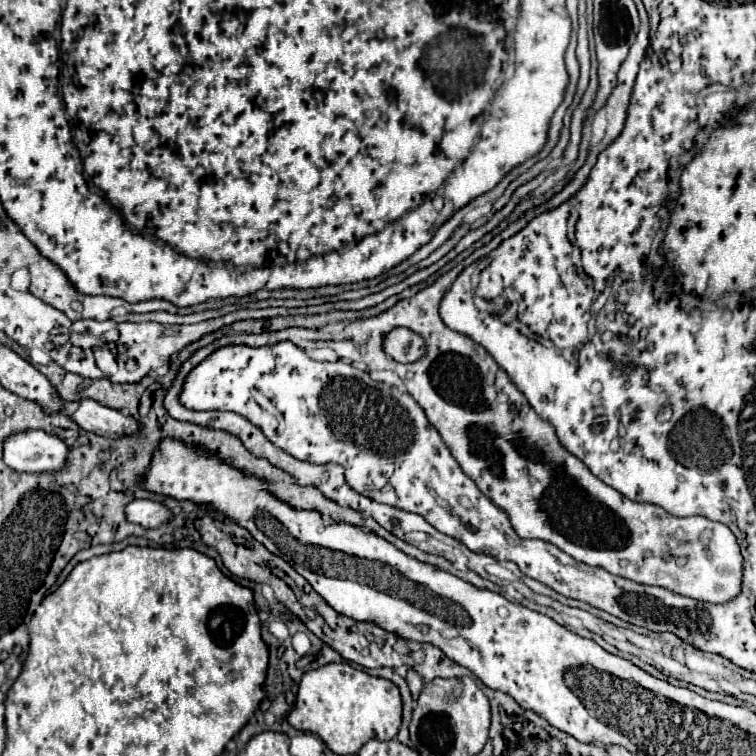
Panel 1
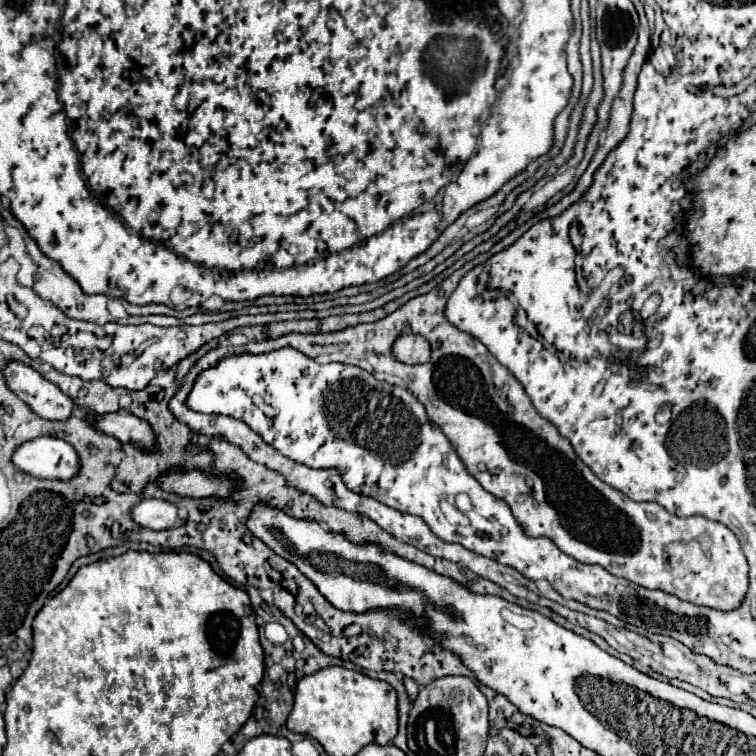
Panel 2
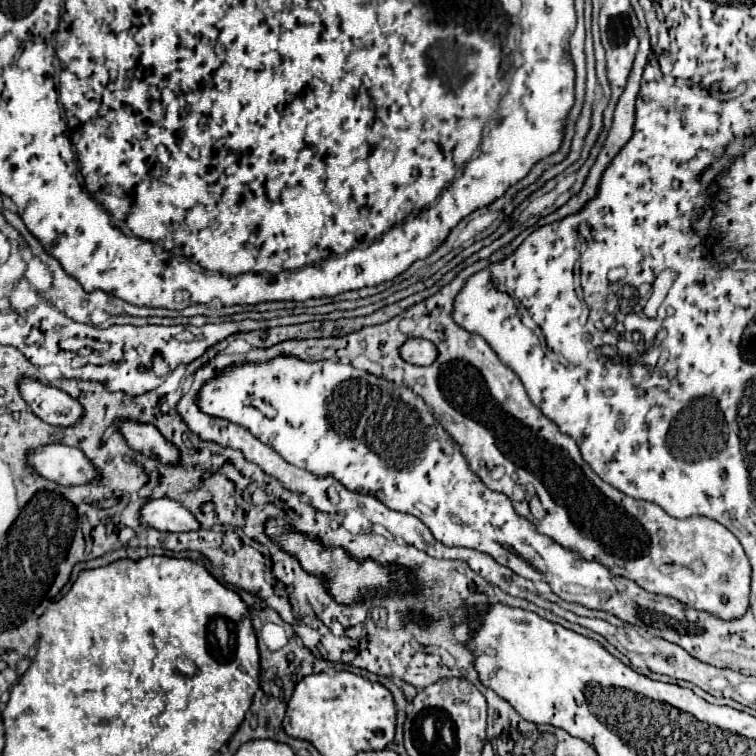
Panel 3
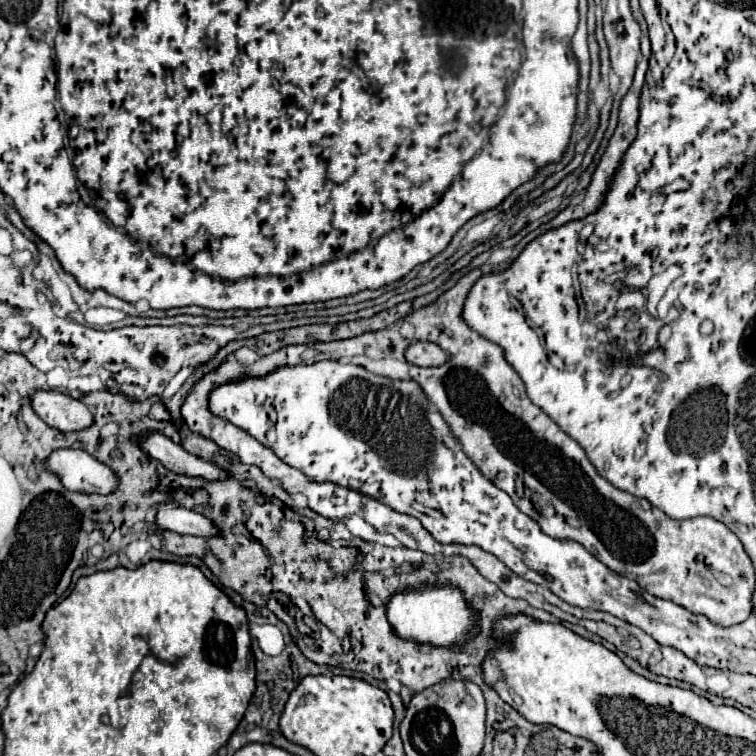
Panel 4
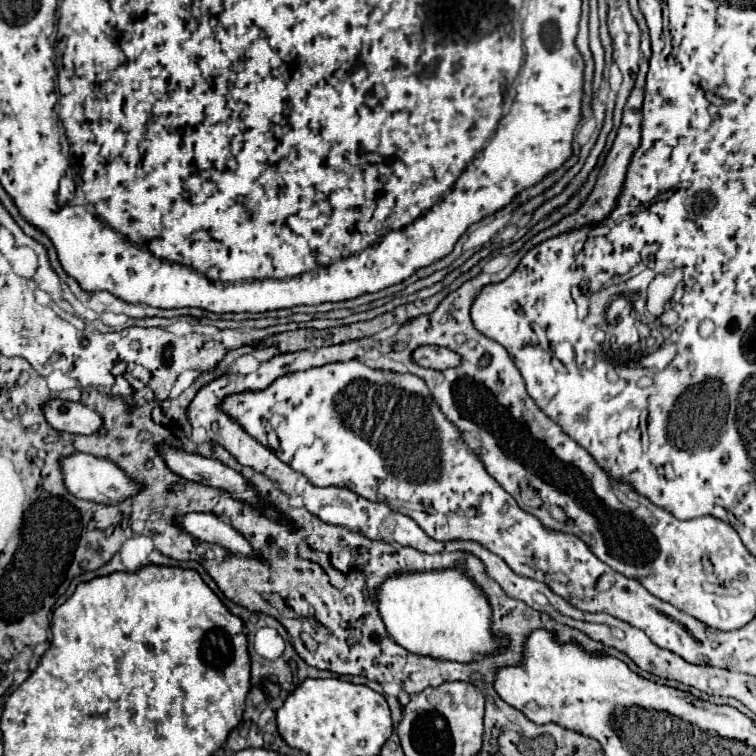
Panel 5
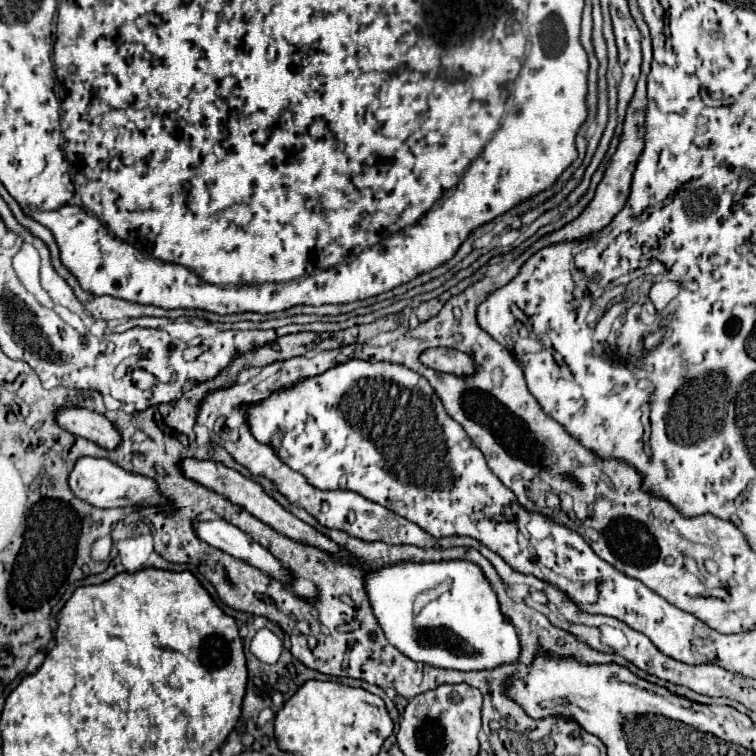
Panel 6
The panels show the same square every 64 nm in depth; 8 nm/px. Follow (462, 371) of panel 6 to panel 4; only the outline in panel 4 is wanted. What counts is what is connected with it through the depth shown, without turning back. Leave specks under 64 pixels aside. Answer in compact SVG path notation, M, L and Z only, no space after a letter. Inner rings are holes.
M416 342L406 350L406 360L414 366L442 366L448 362L448 354L432 342Z

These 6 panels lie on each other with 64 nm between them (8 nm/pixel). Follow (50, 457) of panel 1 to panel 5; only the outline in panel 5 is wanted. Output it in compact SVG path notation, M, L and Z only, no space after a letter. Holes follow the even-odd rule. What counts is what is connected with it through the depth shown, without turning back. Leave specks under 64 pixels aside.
M76 454L76 456L64 458L62 472L64 472L66 488L76 498L98 502L98 504L120 504L120 502L136 496L142 490L142 486L136 480L132 480L130 476L126 476L114 462L110 462L106 458L96 458L90 454Z

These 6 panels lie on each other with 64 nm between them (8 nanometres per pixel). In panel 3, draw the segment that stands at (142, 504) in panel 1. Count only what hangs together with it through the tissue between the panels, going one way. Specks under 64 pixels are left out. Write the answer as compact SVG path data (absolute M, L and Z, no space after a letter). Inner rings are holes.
M170 498L148 500L140 514L142 522L164 532L192 532L200 528L196 516L186 510L180 502L174 502Z

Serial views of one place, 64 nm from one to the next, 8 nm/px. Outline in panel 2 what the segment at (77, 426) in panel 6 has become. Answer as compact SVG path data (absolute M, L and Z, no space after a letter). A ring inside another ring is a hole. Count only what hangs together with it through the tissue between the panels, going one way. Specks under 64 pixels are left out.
M12 362L4 370L8 386L42 418L46 420L68 420L74 410L72 398L62 394L58 386L44 380L34 368Z

